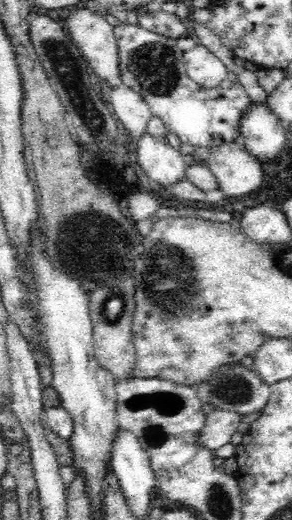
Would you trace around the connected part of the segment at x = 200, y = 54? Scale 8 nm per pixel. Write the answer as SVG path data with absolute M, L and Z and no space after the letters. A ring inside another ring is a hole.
M200 43L189 51L183 52L186 73L202 87L219 87L219 84L227 78L222 59L207 50Z

